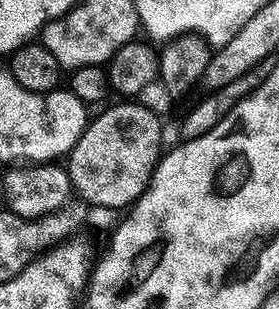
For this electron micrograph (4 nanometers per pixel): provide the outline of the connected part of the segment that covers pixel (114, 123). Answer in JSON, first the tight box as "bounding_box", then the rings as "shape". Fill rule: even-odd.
{"bounding_box":[66,100,164,210],"shape":[[[120,100],[117,106],[104,110],[89,121],[82,136],[74,144],[74,148],[66,156],[71,189],[83,198],[89,207],[101,206],[104,210],[120,210],[131,207],[139,200],[142,192],[152,183],[152,174],[156,171],[162,157],[160,145],[164,142],[164,130],[160,127],[160,118],[140,100]]]}

